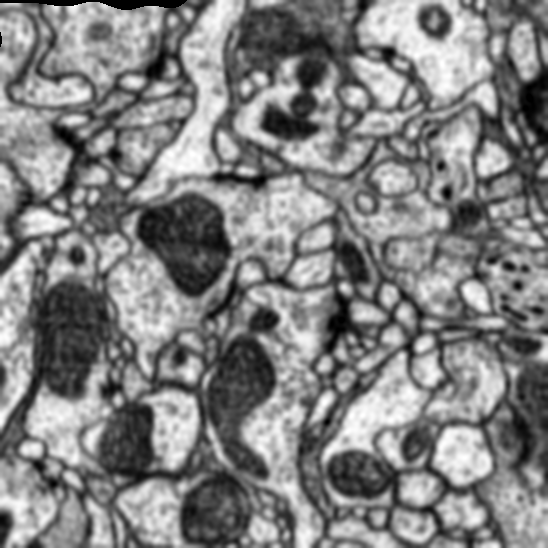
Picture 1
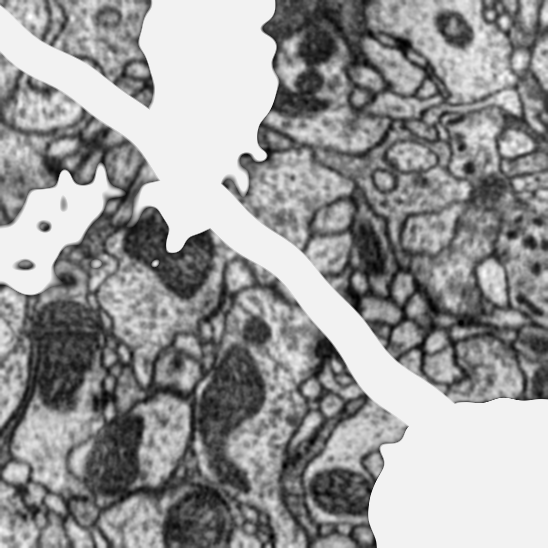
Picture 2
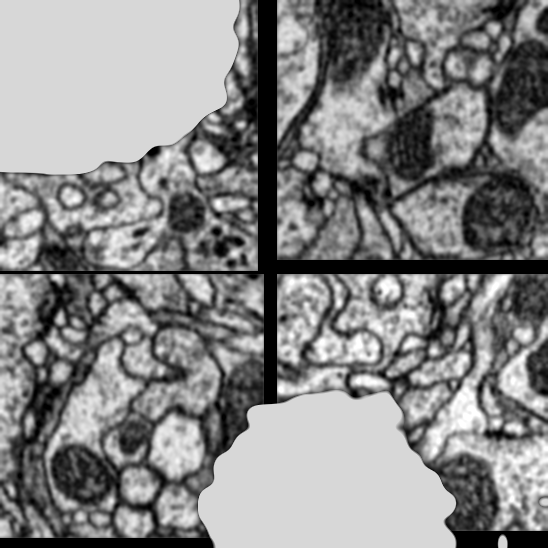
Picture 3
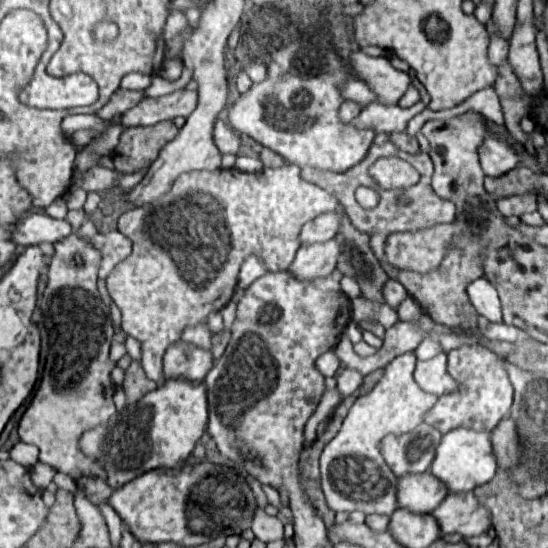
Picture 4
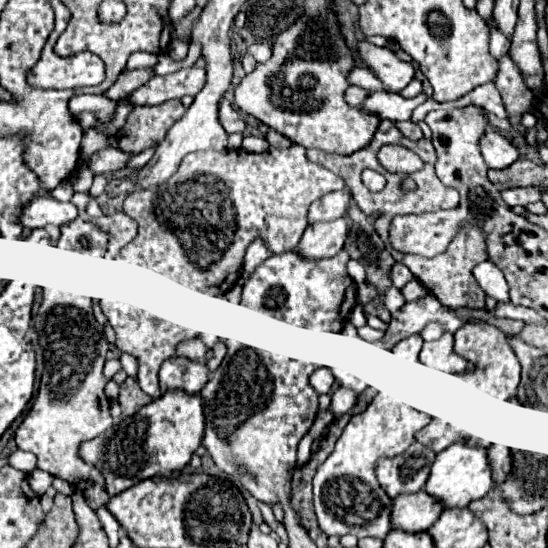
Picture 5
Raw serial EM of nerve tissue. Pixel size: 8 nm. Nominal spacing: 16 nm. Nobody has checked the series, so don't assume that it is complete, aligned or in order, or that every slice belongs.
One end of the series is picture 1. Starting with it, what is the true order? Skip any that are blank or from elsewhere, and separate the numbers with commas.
1, 2, 4, 5, 3

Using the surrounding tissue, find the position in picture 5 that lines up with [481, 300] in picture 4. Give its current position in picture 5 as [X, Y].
[487, 281]

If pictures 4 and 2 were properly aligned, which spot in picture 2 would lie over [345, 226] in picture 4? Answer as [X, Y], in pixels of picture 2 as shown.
[363, 212]

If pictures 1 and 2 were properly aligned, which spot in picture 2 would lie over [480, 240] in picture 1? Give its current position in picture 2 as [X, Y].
[502, 210]

